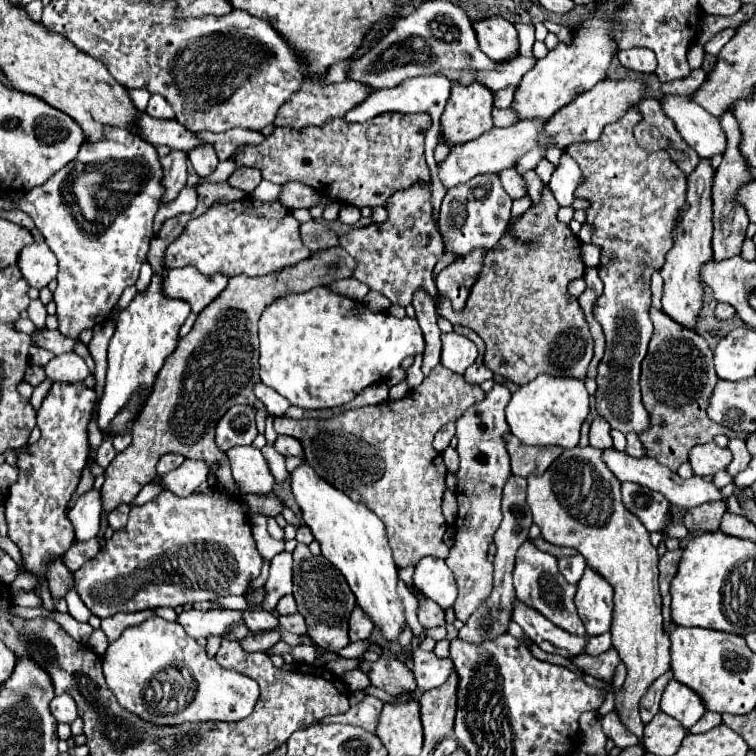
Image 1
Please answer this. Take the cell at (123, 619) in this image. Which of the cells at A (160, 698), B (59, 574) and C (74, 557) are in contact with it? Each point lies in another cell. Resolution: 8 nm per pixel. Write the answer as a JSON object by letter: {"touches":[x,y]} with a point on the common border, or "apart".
{"A":{"touches":[132,626]},"B":"apart","C":"apart"}

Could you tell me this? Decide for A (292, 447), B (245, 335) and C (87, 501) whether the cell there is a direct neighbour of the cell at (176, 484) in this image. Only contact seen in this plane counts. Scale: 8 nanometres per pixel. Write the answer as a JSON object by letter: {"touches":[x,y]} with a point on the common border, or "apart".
{"A":"apart","B":{"touches":[199,459]},"C":"apart"}

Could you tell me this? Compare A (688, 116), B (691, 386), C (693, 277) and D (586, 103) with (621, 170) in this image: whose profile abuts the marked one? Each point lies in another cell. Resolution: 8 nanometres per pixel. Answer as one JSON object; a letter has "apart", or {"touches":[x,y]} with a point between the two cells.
{"A":"apart","B":{"touches":[640,373]},"C":{"touches":[674,223]},"D":{"touches":[601,131]}}

